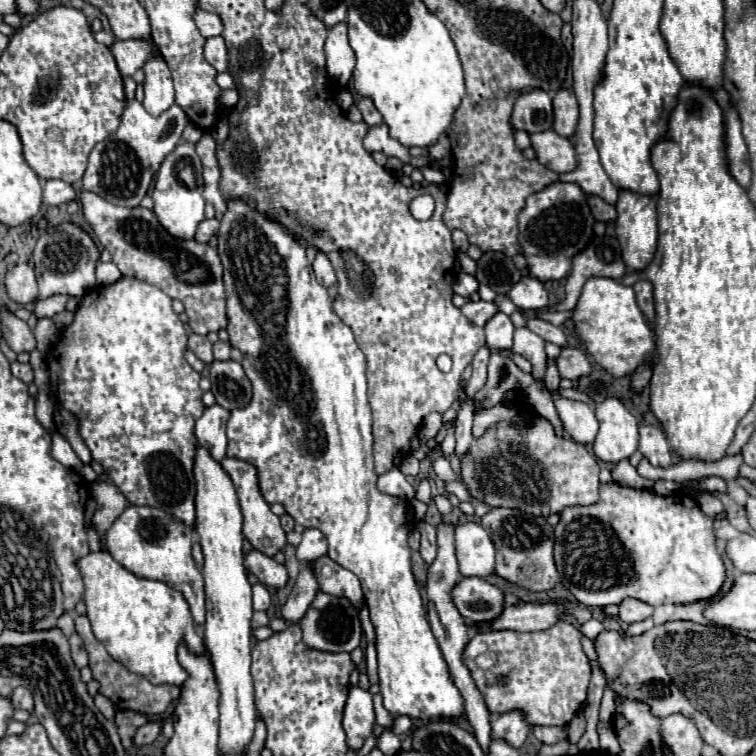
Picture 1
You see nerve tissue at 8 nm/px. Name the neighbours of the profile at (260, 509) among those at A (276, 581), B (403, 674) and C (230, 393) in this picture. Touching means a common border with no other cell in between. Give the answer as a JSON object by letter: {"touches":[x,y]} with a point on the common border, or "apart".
{"A":{"touches":[262,552]},"B":{"touches":[257,474]},"C":"apart"}

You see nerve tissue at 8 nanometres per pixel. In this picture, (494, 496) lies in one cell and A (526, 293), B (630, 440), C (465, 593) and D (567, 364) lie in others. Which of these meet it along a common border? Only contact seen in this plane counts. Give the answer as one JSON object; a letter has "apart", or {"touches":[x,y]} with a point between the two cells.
{"A":"apart","B":{"touches":[595,456]},"C":"apart","D":"apart"}

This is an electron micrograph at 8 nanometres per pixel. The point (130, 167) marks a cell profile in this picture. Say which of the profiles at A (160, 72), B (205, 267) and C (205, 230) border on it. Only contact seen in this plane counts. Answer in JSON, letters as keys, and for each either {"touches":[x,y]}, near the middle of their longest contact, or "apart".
{"A":{"touches":[155,115]},"B":{"touches":[107,199]},"C":"apart"}

